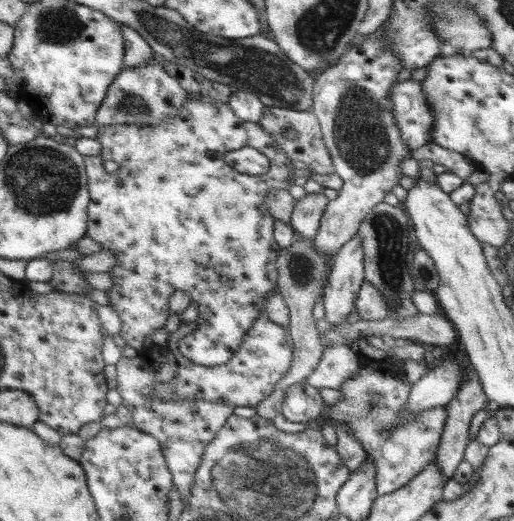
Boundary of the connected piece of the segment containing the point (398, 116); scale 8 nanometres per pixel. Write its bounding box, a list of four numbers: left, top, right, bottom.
[388,81,433,150]

